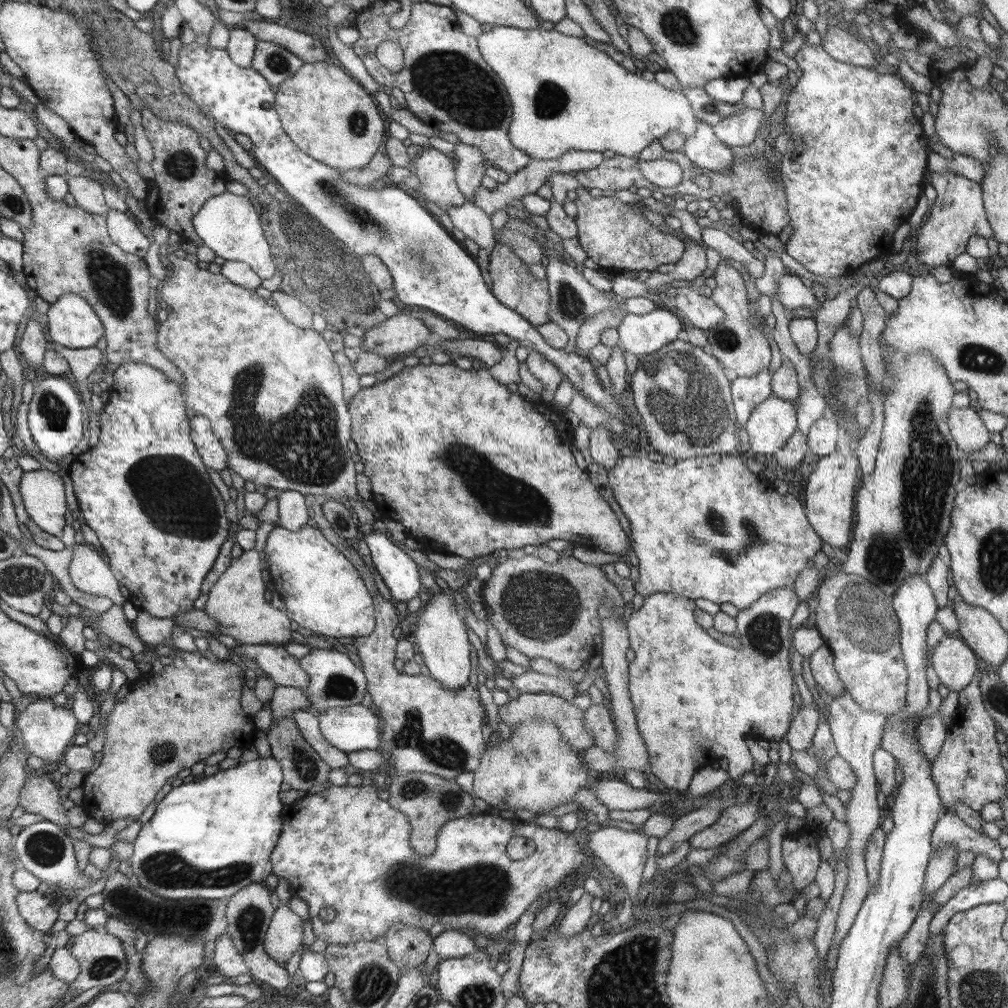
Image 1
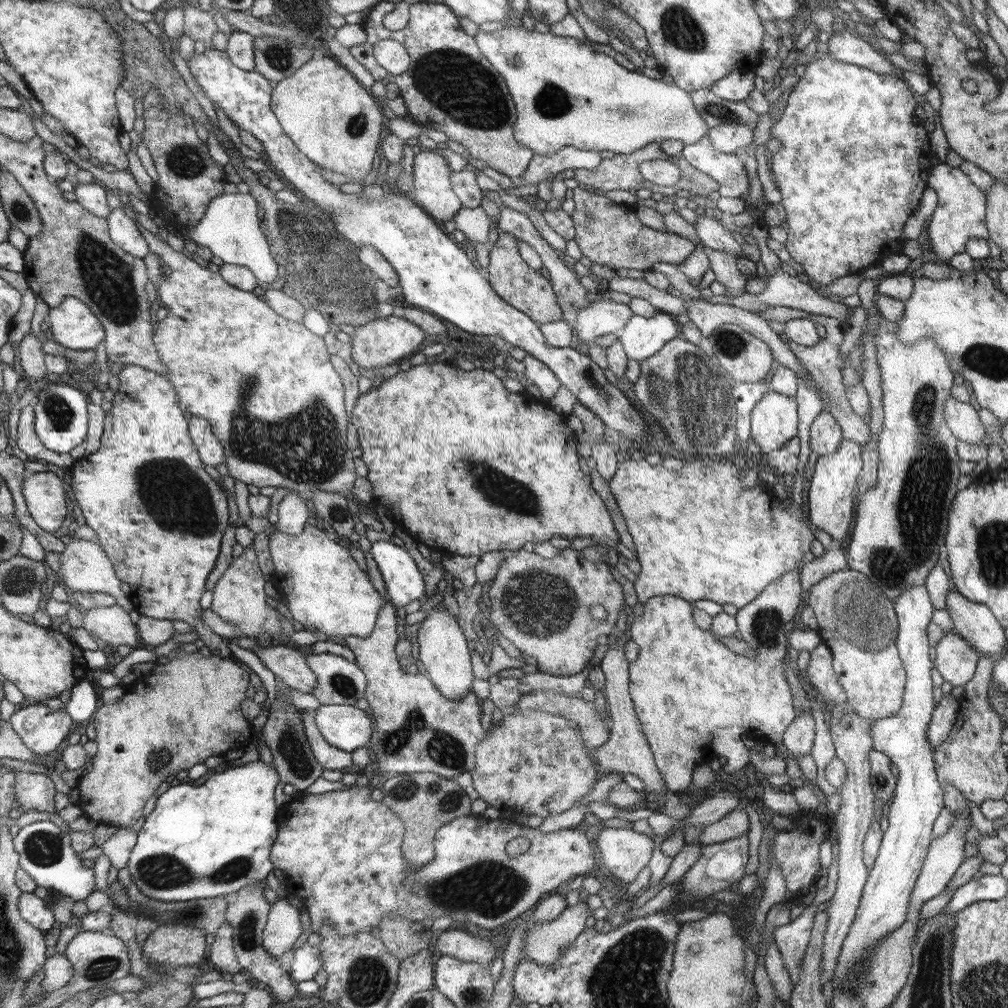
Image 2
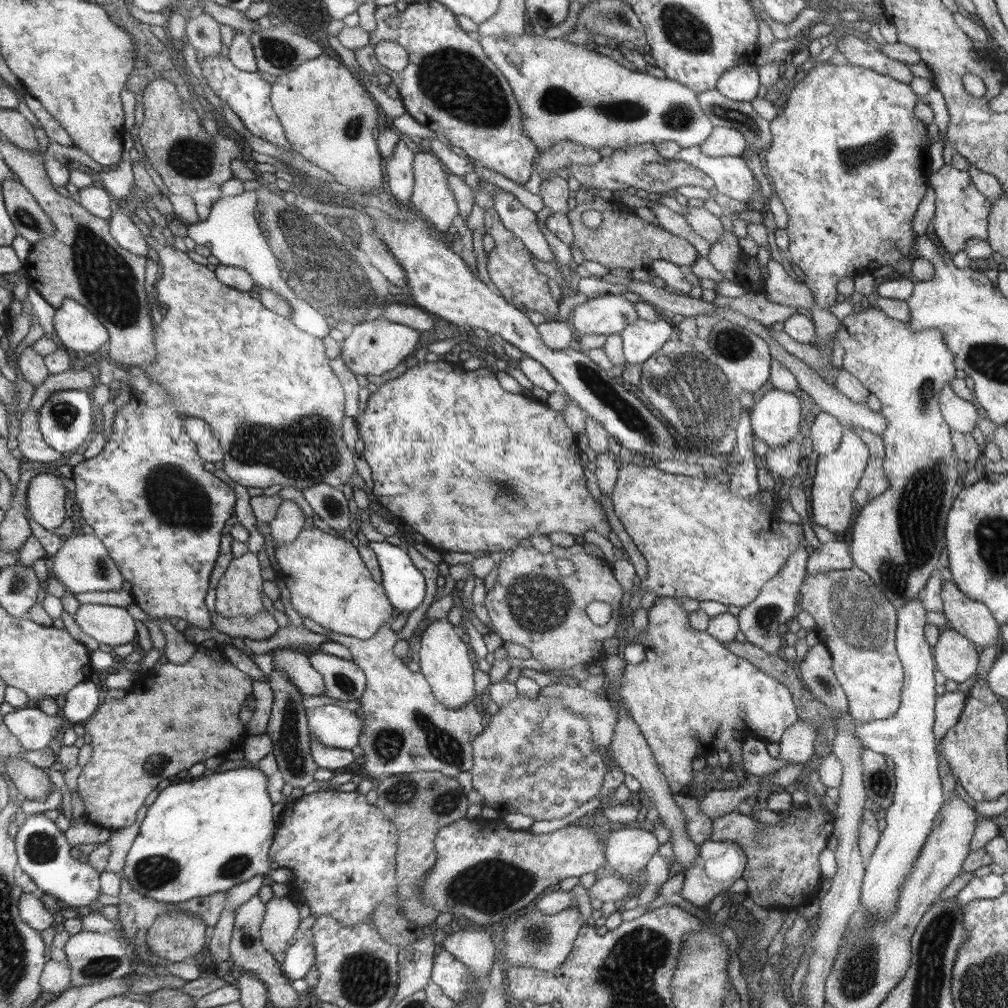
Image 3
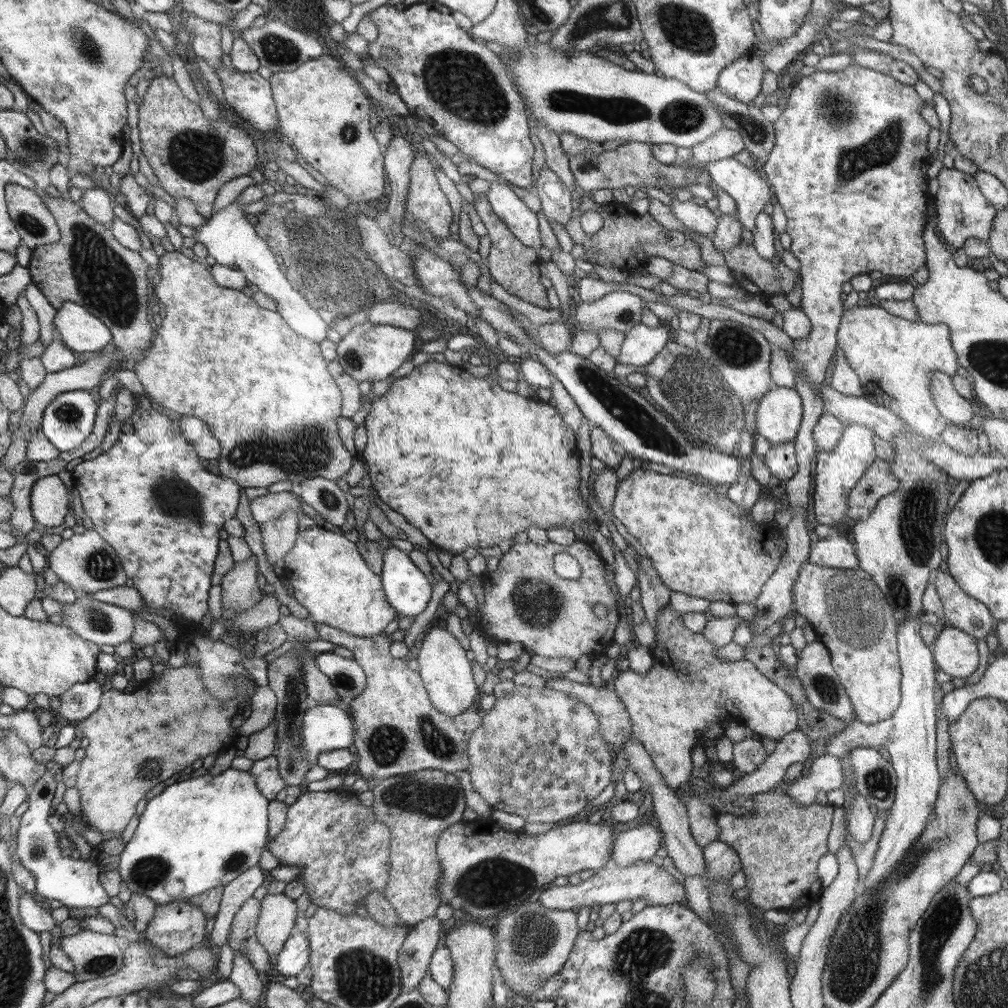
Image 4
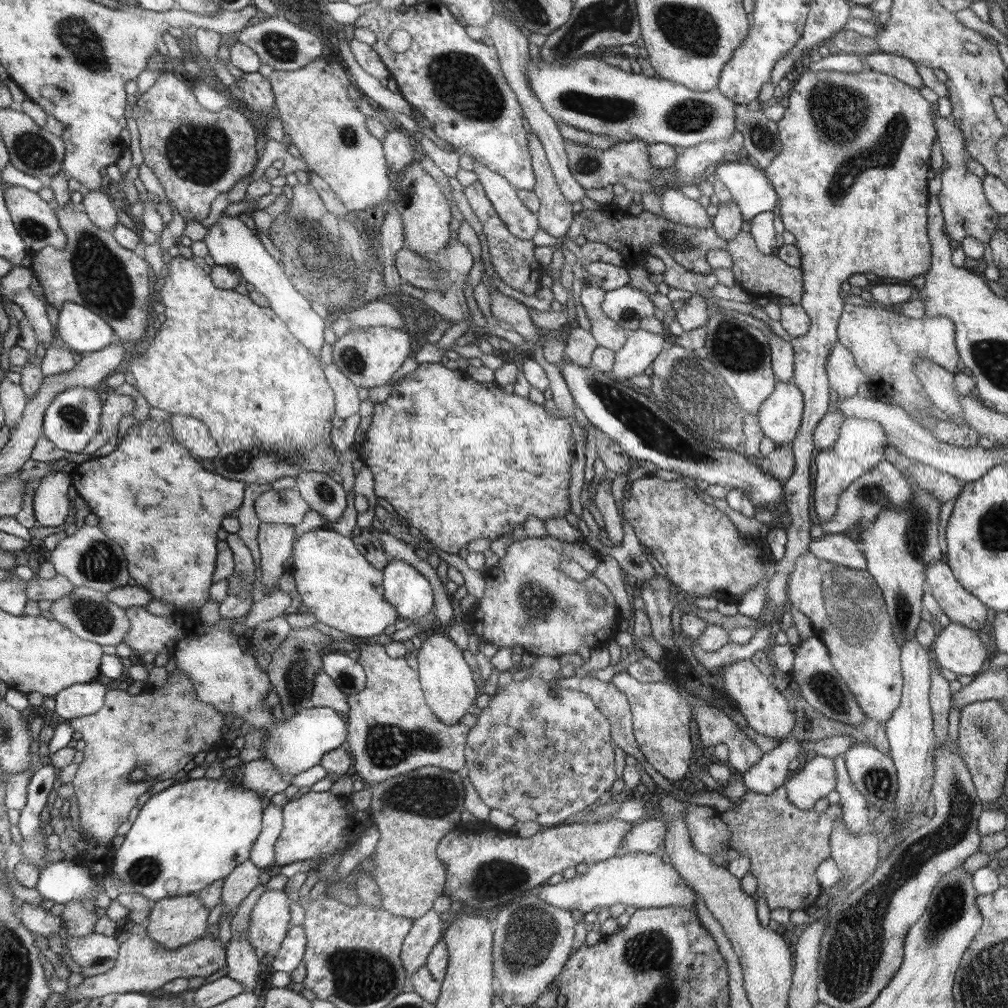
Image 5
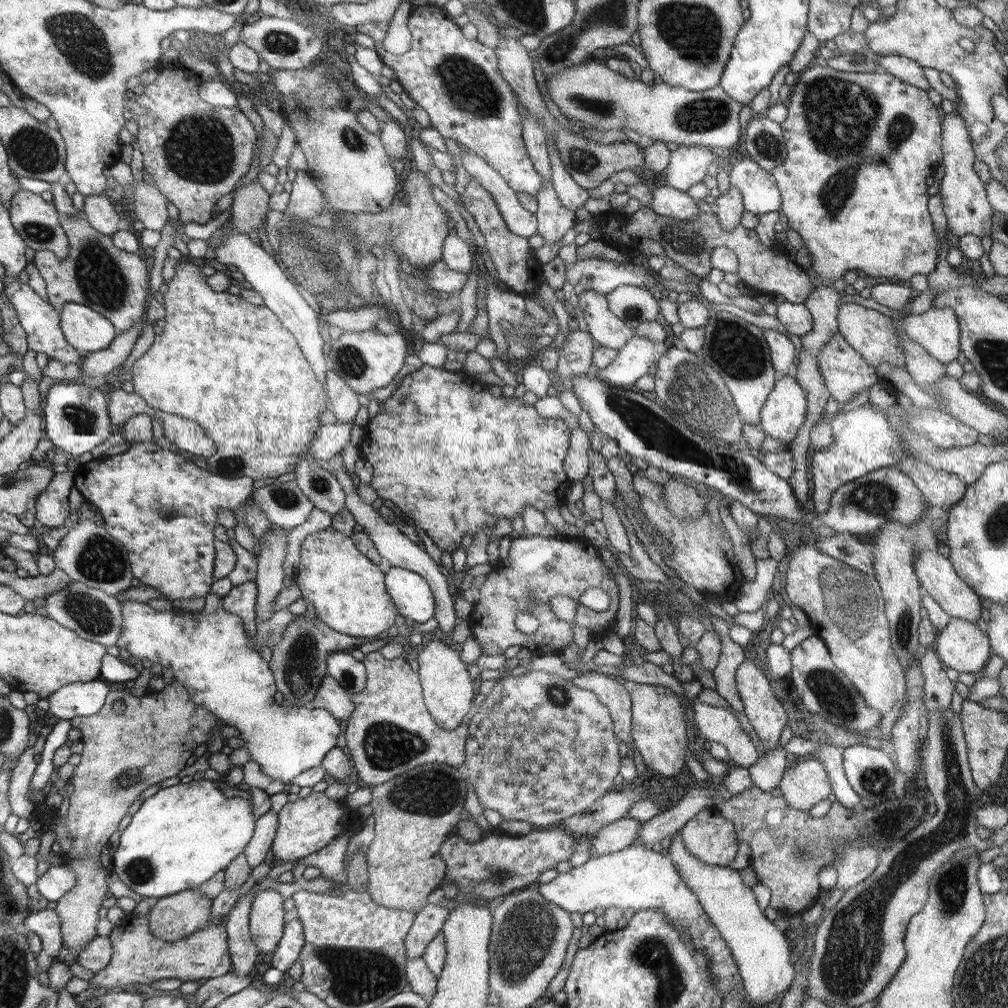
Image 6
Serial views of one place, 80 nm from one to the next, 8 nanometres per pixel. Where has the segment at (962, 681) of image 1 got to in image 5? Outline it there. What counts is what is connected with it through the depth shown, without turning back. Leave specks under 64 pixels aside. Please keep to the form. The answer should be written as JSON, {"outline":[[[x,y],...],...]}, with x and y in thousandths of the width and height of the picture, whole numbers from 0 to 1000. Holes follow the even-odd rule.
{"outline":[[[940,618],[930,629],[924,641],[927,657],[932,663],[938,663],[948,670],[967,670],[979,651],[969,628],[951,618]]]}

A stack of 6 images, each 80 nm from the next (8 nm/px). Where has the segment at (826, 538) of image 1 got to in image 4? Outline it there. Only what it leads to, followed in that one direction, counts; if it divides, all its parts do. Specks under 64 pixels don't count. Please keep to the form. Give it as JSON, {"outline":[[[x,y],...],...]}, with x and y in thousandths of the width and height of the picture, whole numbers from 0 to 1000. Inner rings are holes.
{"outline":[[[843,421],[835,427],[835,432],[824,448],[813,448],[809,454],[807,472],[807,510],[812,520],[828,522],[838,514],[838,490],[842,490],[849,478],[855,473],[864,458],[870,456],[866,442],[865,427],[856,422]]]}

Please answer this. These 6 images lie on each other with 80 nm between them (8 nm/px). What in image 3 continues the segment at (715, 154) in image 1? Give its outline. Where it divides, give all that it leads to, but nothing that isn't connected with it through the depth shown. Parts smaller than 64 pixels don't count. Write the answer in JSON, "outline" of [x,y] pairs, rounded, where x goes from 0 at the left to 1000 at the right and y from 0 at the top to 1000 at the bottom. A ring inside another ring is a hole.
{"outline":[[[693,144],[678,147],[672,151],[670,160],[677,160],[698,171],[707,181],[710,188],[723,197],[733,199],[737,210],[743,207],[743,196],[749,188],[745,170],[741,163],[731,156],[703,157],[693,151]]]}

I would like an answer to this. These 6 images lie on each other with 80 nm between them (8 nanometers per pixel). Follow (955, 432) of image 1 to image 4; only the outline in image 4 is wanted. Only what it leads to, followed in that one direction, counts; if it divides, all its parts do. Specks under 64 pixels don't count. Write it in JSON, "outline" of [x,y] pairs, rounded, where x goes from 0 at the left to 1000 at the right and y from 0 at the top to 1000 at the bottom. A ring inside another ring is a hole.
{"outline":[[[925,367],[922,371],[922,377],[927,399],[933,410],[937,412],[938,417],[940,417],[943,422],[959,421],[965,413],[963,401],[957,399],[955,394],[949,391],[943,374]]]}

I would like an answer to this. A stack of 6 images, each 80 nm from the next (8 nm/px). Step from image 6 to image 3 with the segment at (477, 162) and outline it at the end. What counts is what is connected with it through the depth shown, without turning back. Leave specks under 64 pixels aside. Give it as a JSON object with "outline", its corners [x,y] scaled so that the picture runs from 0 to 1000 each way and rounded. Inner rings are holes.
{"outline":[[[497,188],[490,191],[488,200],[497,222],[520,241],[529,255],[546,262],[553,261],[539,232],[533,226],[531,212],[519,197],[513,197],[507,191]]]}

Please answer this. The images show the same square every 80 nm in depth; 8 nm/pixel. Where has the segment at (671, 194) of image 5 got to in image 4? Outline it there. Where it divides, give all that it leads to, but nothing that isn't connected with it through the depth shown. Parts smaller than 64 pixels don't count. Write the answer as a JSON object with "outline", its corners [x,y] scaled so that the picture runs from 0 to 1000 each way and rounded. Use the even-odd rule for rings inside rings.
{"outline":[[[667,195],[664,206],[668,214],[683,228],[705,235],[711,225],[711,215],[707,214],[702,203],[691,203],[687,199],[674,200]]]}

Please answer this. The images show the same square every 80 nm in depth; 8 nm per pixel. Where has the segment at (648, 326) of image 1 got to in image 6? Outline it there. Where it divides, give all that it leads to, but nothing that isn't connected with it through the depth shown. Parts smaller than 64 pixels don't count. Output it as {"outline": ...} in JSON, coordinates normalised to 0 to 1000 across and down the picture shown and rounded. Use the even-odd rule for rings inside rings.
{"outline":[[[626,332],[620,341],[611,347],[610,356],[593,370],[603,382],[627,385],[628,379],[642,371],[650,360],[648,338],[638,332]]]}

